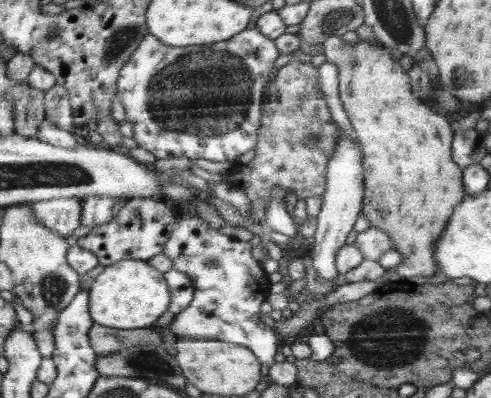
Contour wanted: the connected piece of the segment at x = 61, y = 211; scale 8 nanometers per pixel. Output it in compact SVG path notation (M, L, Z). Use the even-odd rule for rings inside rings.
M56 198L33 203L33 206L42 224L58 231L62 236L71 236L82 226L82 215L85 212L82 199Z

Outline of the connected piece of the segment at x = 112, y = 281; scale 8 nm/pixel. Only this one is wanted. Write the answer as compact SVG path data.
M128 259L109 266L95 279L90 294L96 324L118 329L152 327L173 305L173 290L166 273L147 260Z

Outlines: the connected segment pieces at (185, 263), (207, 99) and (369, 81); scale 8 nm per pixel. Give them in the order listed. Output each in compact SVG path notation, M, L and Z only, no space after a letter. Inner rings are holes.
M194 215L179 220L164 253L174 260L175 268L189 274L197 286L193 305L178 314L171 325L176 337L222 340L246 346L269 369L275 363L276 334L272 334L260 320L260 304L266 300L268 288L272 286L269 274L252 258L252 244L222 234Z
M255 26L242 30L229 41L186 47L170 46L150 32L122 70L117 99L126 109L126 120L134 124L138 145L157 158L190 157L236 162L236 158L252 150L256 138L260 138L256 134L260 134L258 128L261 128L262 92L278 56L274 42Z
M330 36L322 45L327 61L338 68L341 104L363 151L365 187L361 214L369 220L370 227L384 230L390 235L394 249L402 254L404 261L393 269L386 269L386 274L382 274L380 280L350 282L339 286L324 298L319 296L303 300L296 314L286 319L280 318L274 324L274 330L281 336L292 338L294 341L306 339L315 320L320 317L320 312L324 313L336 304L356 301L389 282L390 271L397 272L407 281L433 276L439 269L435 256L438 240L441 240L442 233L445 232L444 226L449 224L457 206L461 204L465 189L465 184L462 184L462 170L458 163L453 161L453 148L450 148L450 144L453 144L454 138L448 128L448 120L416 98L409 73L402 66L402 62L394 58L389 48L379 41L358 38L356 43L346 43L345 39Z

